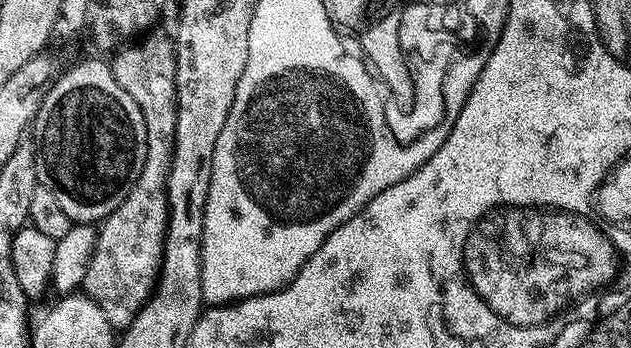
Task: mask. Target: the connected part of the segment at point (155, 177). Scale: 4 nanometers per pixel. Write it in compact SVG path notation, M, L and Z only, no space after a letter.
M167 34L150 36L123 44L108 61L116 82L128 91L132 103L140 107L146 128L144 167L140 167L140 175L120 207L97 226L98 241L84 282L86 296L104 311L104 319L116 331L127 329L154 288L166 236L166 180L176 133L176 51Z

